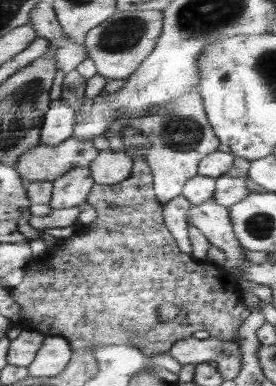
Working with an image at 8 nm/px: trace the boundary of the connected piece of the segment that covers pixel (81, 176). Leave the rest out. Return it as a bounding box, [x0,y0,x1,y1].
[50,167,96,210]

